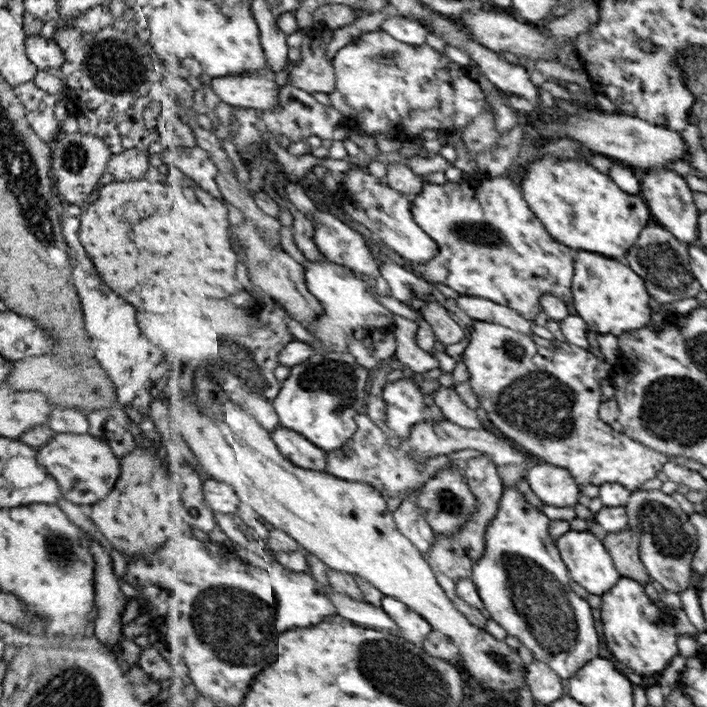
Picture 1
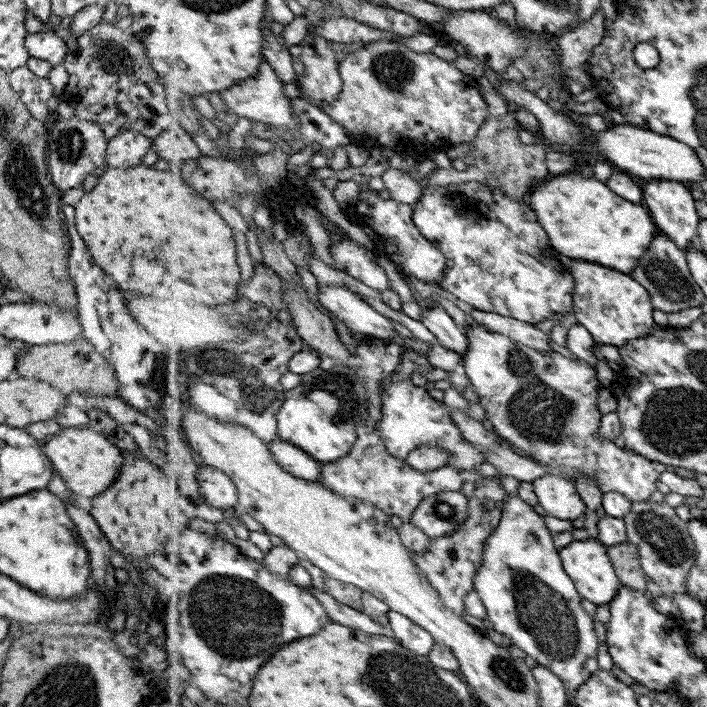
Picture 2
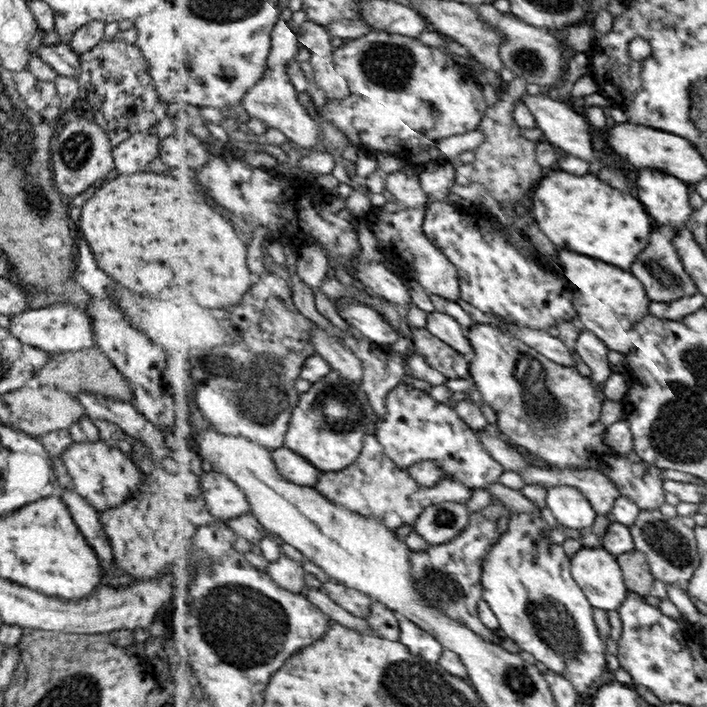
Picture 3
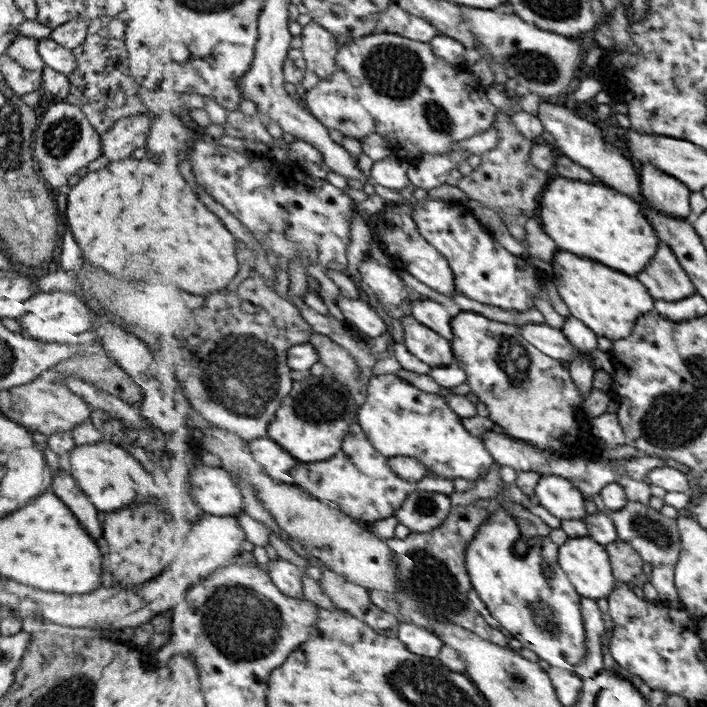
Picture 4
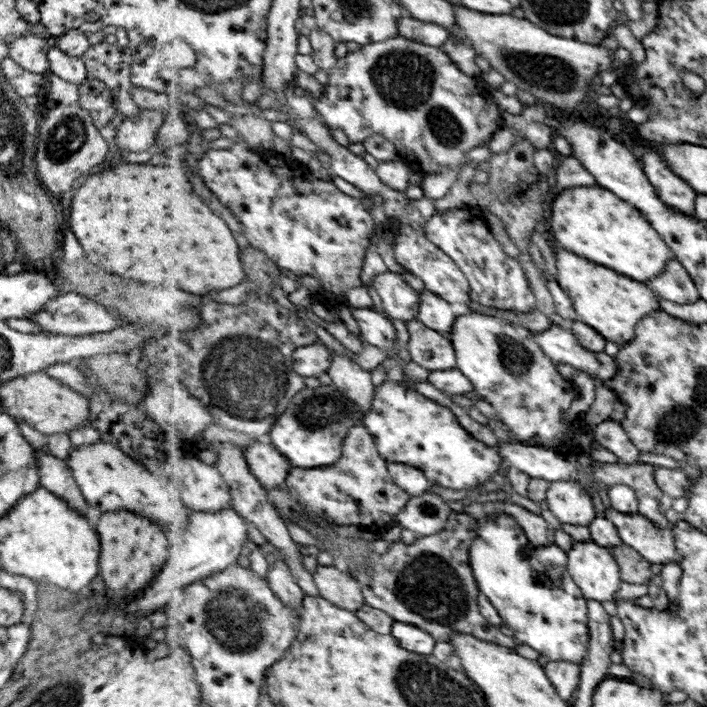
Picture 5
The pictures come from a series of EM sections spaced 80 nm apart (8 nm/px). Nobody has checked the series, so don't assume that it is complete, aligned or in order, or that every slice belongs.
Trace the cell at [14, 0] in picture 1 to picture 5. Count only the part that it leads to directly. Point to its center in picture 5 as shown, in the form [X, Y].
[4, 21]

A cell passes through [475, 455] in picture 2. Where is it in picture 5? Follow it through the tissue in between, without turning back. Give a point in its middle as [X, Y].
[412, 430]

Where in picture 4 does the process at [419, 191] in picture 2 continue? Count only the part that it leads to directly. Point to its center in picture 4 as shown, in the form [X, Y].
[394, 174]

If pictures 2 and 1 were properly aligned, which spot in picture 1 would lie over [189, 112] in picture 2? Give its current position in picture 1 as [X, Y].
[187, 101]

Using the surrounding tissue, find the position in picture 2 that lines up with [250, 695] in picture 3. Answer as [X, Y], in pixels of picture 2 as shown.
[242, 688]

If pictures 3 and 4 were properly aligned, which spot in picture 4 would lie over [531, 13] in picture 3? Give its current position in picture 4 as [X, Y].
[533, 16]

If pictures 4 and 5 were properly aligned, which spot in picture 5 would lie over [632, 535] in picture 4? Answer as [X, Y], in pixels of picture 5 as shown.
[638, 539]

